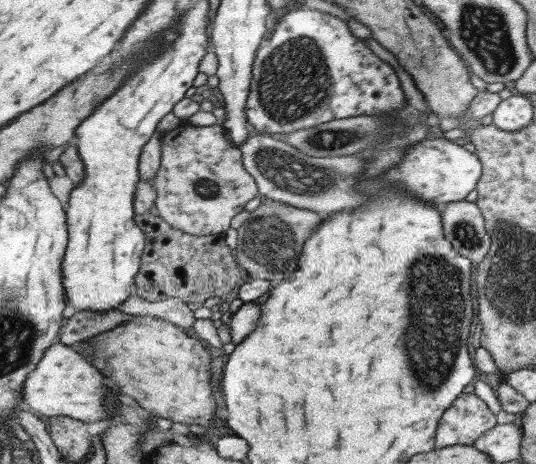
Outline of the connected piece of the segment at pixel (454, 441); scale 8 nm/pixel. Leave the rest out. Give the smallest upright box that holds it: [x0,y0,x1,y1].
[437,393,495,447]

